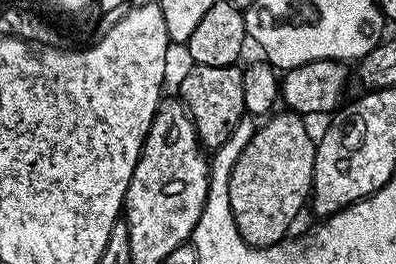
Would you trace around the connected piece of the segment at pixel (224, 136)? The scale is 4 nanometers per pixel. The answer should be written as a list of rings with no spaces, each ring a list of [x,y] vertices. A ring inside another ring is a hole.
[[[193,64],[190,69],[190,72],[181,80],[179,99],[189,109],[189,117],[193,119],[202,149],[221,148],[228,142],[229,136],[236,134],[237,127],[241,124],[241,116],[246,115],[243,106],[243,71],[237,66],[228,68],[227,66],[203,66],[202,64]]]

